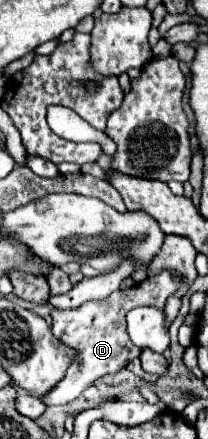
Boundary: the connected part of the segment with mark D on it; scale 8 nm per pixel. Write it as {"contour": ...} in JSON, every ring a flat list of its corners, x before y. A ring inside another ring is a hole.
{"contour":[[165,269,165,271,161,271,161,273,153,275,153,277,147,277,147,279,139,281,139,283,135,283,133,287,129,287,129,289,125,289,125,291,113,291,113,293,111,293,109,297,105,297,105,299,87,301,87,303,83,303,79,309,73,309,73,311,59,311,59,309,53,309,53,329,51,329,51,331,53,331,53,335,55,335,59,341,67,343,67,347,71,347,71,349,75,351,75,355,73,355,71,367,67,369,67,375,59,381,59,385,57,385,53,391,49,391,49,393,43,397,43,403,45,403,45,405,65,405,65,403,71,403,71,401,73,401,75,397,79,397,95,379,99,379,99,377,103,377,103,375,109,375,109,373,117,373,119,369,127,367,133,359,137,359,139,353,141,353,141,349,139,349,137,345,133,345,133,341,127,337,127,323,125,323,127,311,131,311,133,307,145,305,145,303,163,303,163,307,165,307,167,297,169,297,171,293,175,293,175,291,179,289,179,285,181,285,181,279,175,281,175,279,171,277,171,273]]}

